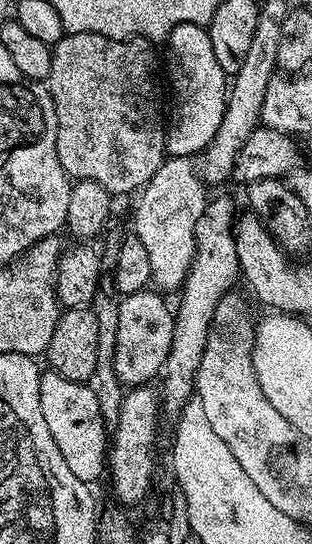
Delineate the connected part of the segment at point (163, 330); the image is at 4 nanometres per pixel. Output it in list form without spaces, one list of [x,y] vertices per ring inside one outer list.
[[[147,289],[131,295],[121,296],[118,308],[120,321],[116,325],[116,353],[114,368],[116,377],[127,388],[149,384],[161,376],[166,358],[171,349],[174,332],[174,311],[162,299],[157,290]]]

